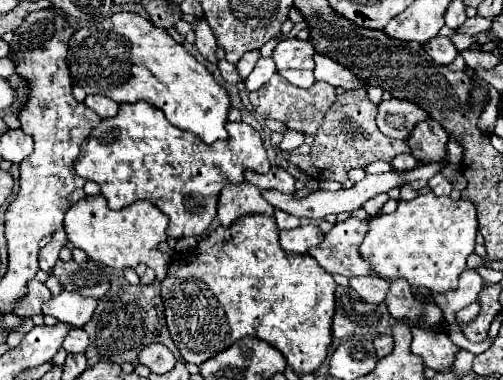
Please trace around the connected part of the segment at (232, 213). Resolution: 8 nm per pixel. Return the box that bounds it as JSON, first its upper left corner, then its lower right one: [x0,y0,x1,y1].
[218,182,274,228]

